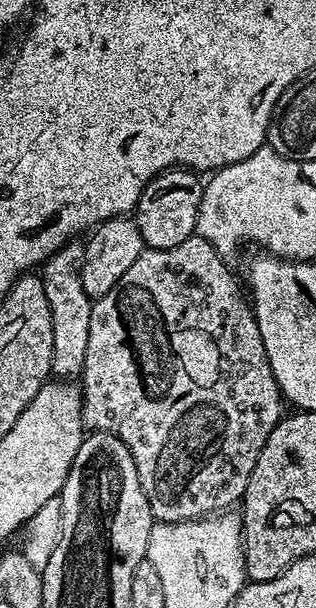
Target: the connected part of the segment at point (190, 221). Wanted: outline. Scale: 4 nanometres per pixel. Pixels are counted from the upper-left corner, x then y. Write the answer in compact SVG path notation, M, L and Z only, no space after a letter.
M167 168L165 172L153 176L148 186L144 186L138 206L132 213L146 248L168 250L172 246L180 246L180 242L195 235L203 187L199 173L189 168Z

